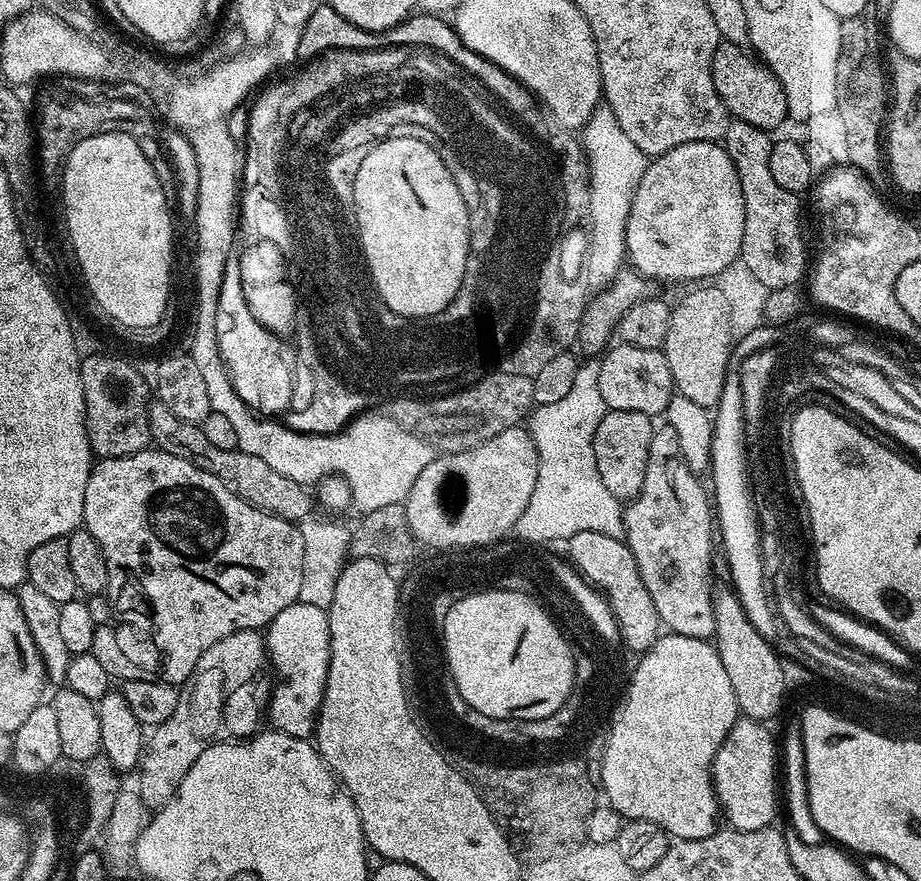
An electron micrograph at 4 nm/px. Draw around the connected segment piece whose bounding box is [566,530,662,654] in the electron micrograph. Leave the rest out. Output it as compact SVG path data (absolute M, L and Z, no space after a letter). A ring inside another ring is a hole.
M582 530L582 534L574 534L566 541L567 559L595 589L599 589L609 604L613 617L617 622L617 630L623 647L628 647L635 654L643 654L655 646L662 635L662 625L658 609L654 607L654 598L650 598L650 590L646 590L646 582L642 582L642 574L638 570L638 562L634 562L634 554L621 538L610 538L610 534L598 534L598 530Z

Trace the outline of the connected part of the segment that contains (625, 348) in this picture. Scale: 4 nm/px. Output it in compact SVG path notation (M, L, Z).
M621 343L613 346L605 357L601 357L599 366L598 388L605 407L609 411L634 410L635 413L645 413L653 418L663 415L675 387L663 351L643 350L642 347Z

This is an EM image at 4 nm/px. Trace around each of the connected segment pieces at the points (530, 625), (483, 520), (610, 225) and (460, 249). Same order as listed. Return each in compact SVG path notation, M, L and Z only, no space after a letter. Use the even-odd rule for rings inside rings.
M480 591L454 602L446 614L442 656L462 698L474 711L498 720L536 720L563 706L575 682L573 645L564 641L553 617L531 595Z
M520 424L502 430L502 433L470 450L433 457L426 469L418 474L405 500L407 524L417 541L436 548L432 550L470 550L493 545L515 529L518 518L526 510L537 482L538 464L536 444L531 433Z
M607 106L597 108L594 115L584 123L582 145L587 163L587 223L592 226L588 232L588 244L583 251L589 257L590 285L597 286L609 277L615 278L625 265L626 222L630 218L630 206L634 202L638 182L642 182L642 174L646 174L650 160L642 150L638 150L638 146L634 146L634 142L630 142L625 128L618 126L618 118L614 118Z
M388 136L387 139L381 139L379 142L372 144L360 156L360 165L354 169L351 182L353 184L360 247L363 249L364 262L367 264L372 286L375 288L380 300L394 314L407 317L409 321L423 320L424 317L438 314L458 294L460 284L463 282L464 267L467 264L468 254L468 210L466 202L463 200L463 196L459 192L450 171L444 165L444 160L426 142L418 141L415 138Z

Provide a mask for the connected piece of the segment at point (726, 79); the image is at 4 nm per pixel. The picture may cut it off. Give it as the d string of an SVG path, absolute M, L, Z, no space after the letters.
M727 42L718 45L714 50L712 81L714 90L718 90L718 98L722 98L729 117L750 122L750 126L758 126L765 130L773 130L772 128L778 127L783 120L789 119L782 82L778 82L778 78L769 70L768 65L753 55L747 47Z

